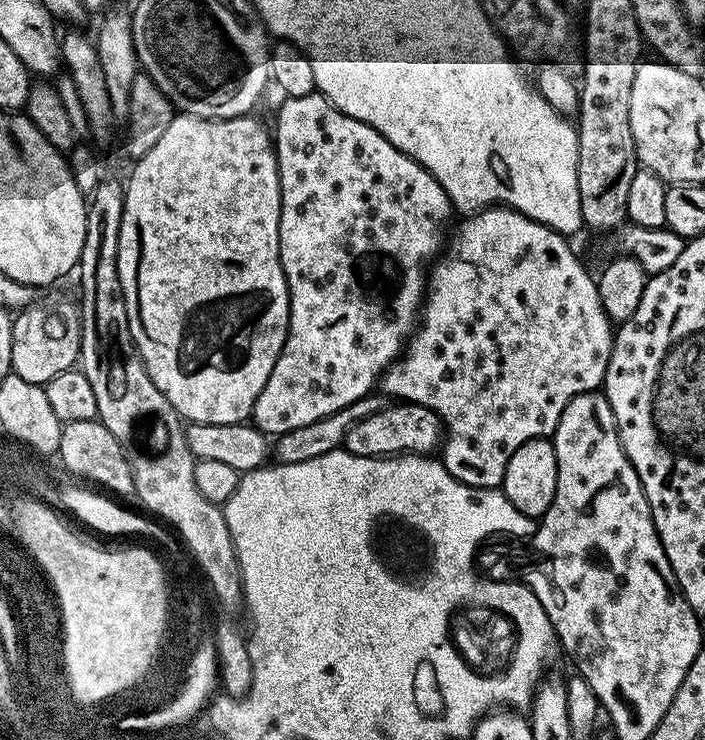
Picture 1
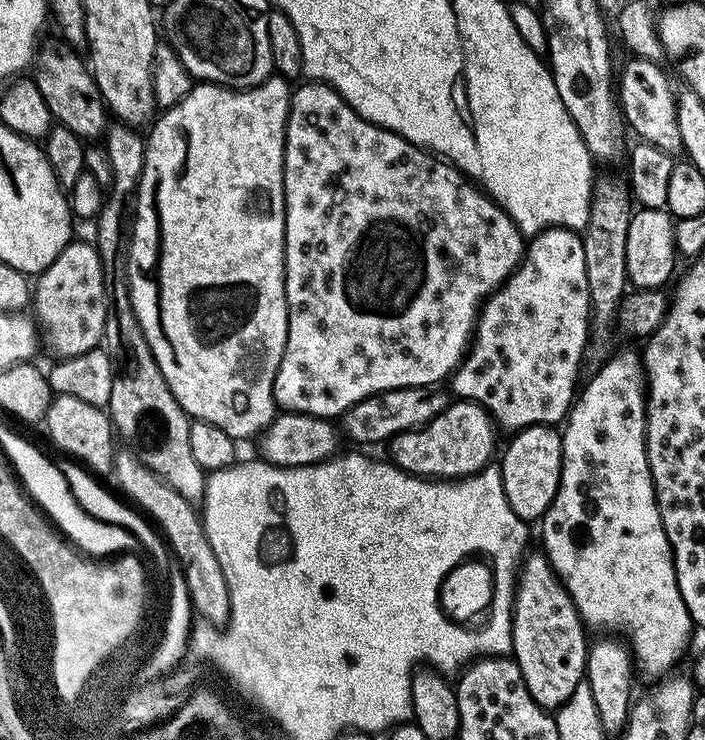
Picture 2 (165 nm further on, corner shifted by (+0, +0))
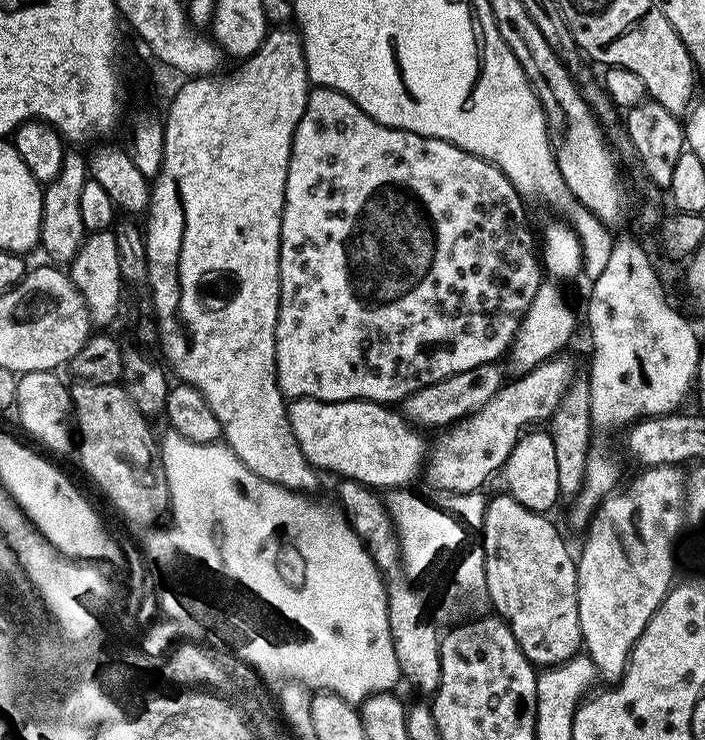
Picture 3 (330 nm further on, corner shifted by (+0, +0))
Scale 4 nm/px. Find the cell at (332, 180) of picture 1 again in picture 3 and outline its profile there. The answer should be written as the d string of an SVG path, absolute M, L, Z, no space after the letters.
M313 87L308 93L306 110L294 130L292 153L290 154L288 173L286 174L282 226L280 227L280 309L278 310L278 326L276 327L276 377L278 378L278 386L284 391L285 397L292 400L314 398L326 402L375 400L377 404L388 406L393 402L406 399L410 394L414 394L414 390L422 390L422 386L430 386L442 378L462 374L462 370L474 370L474 366L499 361L501 359L499 356L503 352L505 355L511 349L512 340L516 337L518 329L520 329L520 320L526 314L530 302L534 302L534 294L538 294L542 283L542 260L538 255L537 241L536 244L532 241L532 232L528 229L527 218L524 217L524 207L526 207L525 201L517 192L516 187L510 182L510 178L506 178L506 174L502 174L502 170L498 170L498 166L494 166L489 160L470 154L445 140L419 136L401 128L388 128L374 118L370 118L370 114L366 114L357 104L350 102L350 98L346 98L346 94L342 94L333 88Z

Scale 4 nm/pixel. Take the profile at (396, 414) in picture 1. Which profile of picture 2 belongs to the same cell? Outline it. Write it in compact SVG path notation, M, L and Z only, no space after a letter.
M453 399L438 418L420 428L411 428L392 437L391 463L412 476L434 480L459 480L472 476L493 463L492 451L496 448L498 429L492 415L472 400Z

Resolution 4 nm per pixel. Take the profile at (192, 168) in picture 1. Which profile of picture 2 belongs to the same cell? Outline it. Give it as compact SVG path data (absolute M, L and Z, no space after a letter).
M275 74L253 88L226 88L223 84L196 82L190 94L183 96L174 107L163 109L151 125L152 133L146 136L144 169L136 192L136 211L128 241L130 302L154 354L154 362L158 362L158 370L162 370L166 386L170 386L170 394L174 394L178 406L182 406L189 418L210 422L226 430L226 434L237 442L251 436L252 439L259 437L278 415L274 378L288 337L288 303L284 285L284 139L292 94L289 81Z

